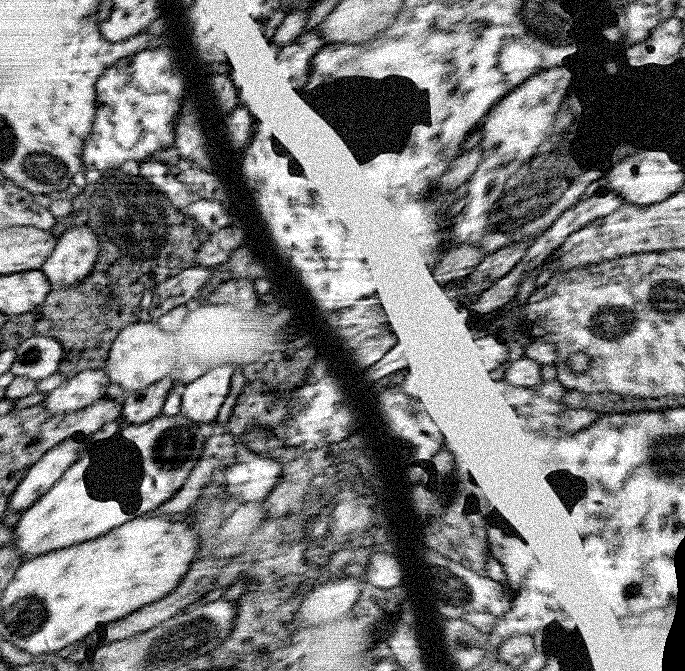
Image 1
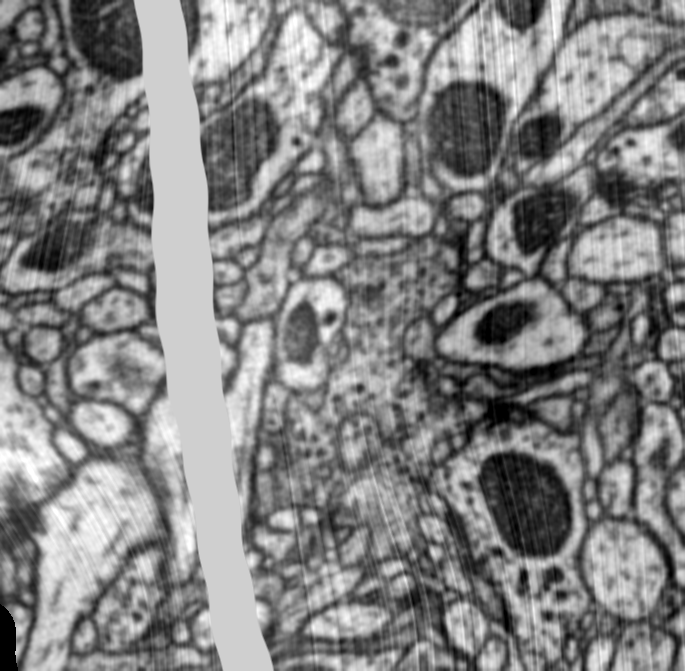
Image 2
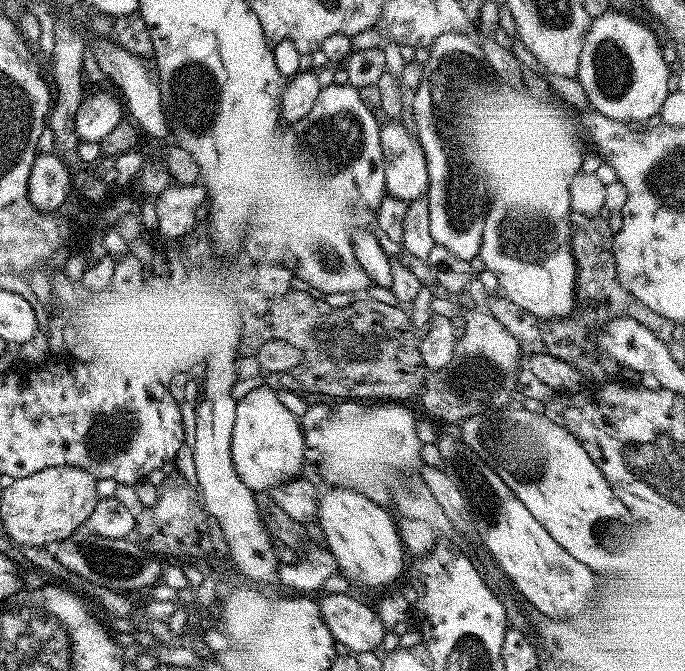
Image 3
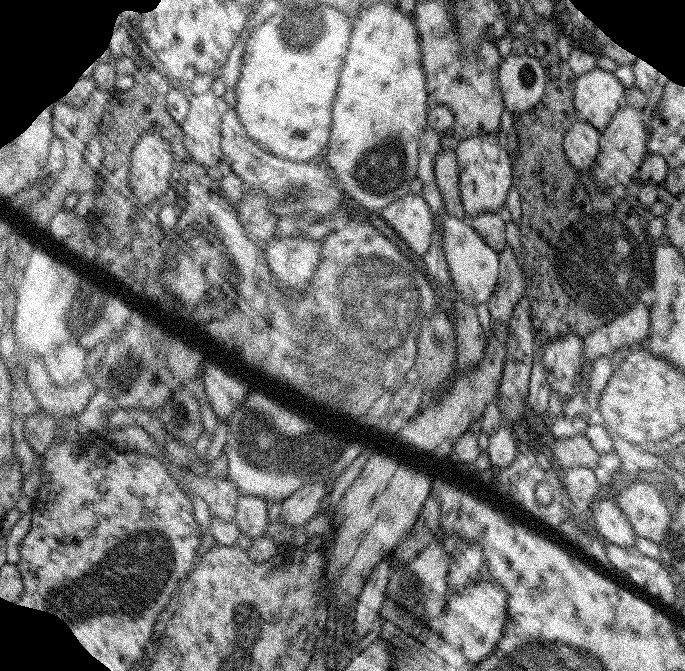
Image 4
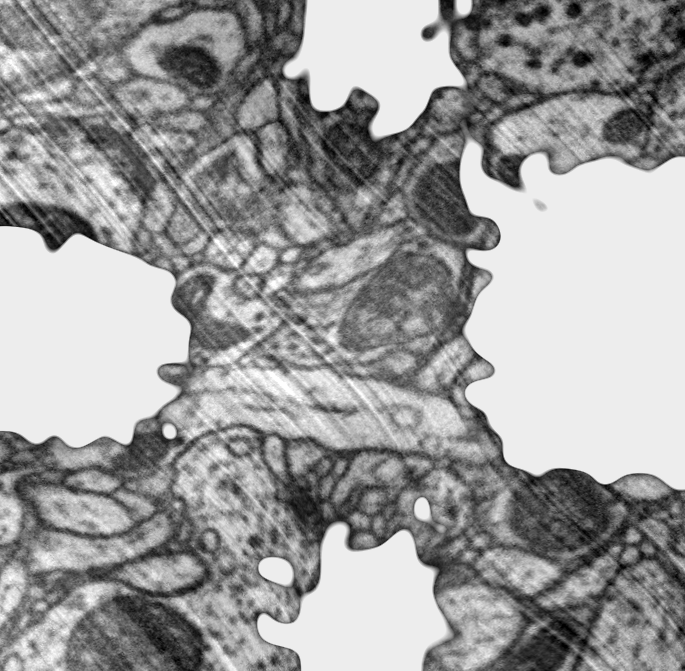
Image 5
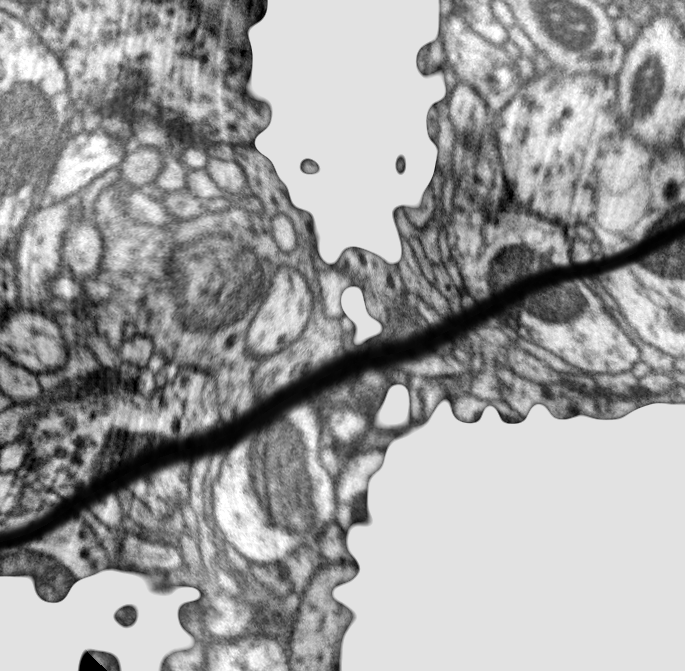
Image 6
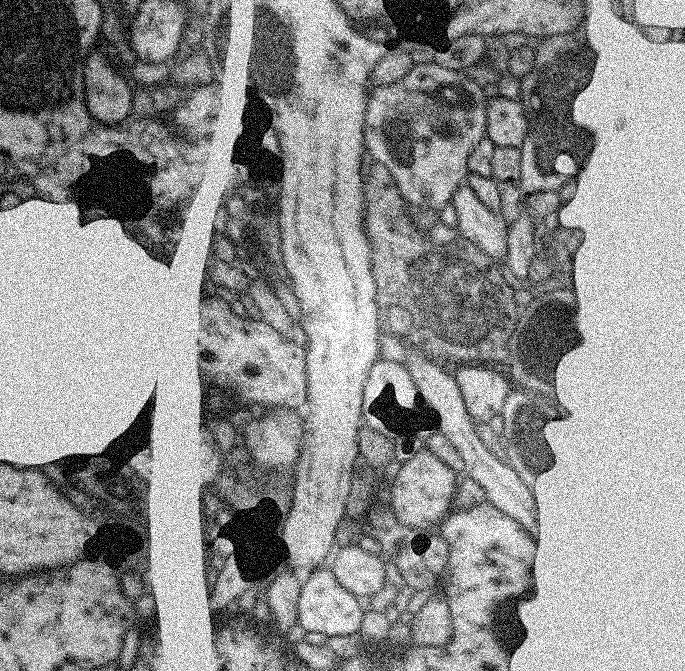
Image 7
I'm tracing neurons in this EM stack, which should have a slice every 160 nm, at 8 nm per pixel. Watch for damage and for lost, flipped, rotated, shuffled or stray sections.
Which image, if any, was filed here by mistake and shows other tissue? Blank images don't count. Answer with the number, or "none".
none

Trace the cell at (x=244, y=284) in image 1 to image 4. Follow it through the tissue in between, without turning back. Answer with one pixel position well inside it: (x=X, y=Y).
(x=511, y=281)

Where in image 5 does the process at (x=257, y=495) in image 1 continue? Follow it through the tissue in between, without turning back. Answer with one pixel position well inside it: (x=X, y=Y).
(x=335, y=266)

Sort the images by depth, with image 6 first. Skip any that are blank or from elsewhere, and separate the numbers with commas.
6, 2, 3, 7, 5, 4, 1

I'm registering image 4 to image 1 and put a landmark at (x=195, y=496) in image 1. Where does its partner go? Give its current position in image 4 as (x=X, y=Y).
(x=317, y=178)

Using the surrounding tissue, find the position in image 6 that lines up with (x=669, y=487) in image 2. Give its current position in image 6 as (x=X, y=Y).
(x=84, y=549)

